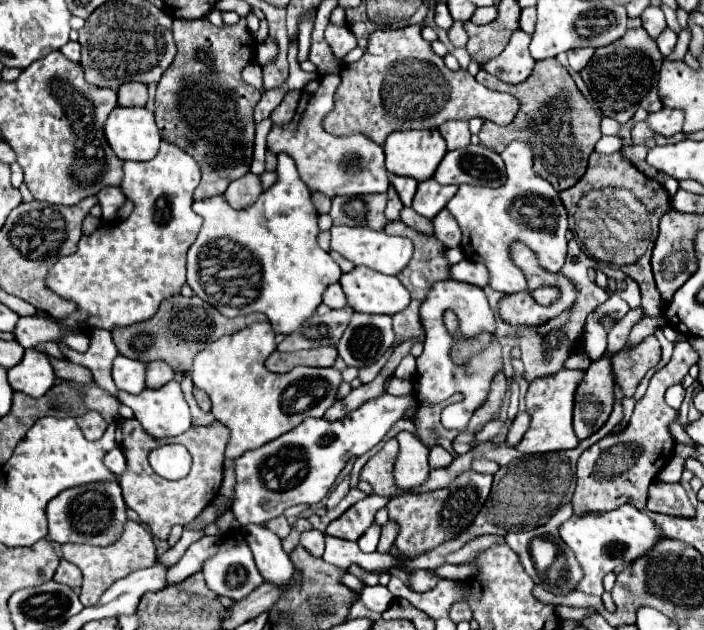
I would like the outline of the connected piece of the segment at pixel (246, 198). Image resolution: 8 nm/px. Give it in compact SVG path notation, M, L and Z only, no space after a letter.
M245 174L243 178L239 180L233 180L225 192L225 202L231 206L231 208L249 208L261 194L261 182L259 182L259 176L255 174Z

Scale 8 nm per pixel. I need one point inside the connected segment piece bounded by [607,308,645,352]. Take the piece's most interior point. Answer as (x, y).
(617, 334)

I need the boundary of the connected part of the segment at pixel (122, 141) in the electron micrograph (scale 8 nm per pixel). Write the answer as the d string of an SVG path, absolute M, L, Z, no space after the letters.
M117 106L105 120L105 138L121 160L145 162L159 152L159 130L147 108Z

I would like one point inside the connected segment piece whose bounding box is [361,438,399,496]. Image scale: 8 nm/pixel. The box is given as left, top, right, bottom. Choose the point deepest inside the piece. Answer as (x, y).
(378, 471)

